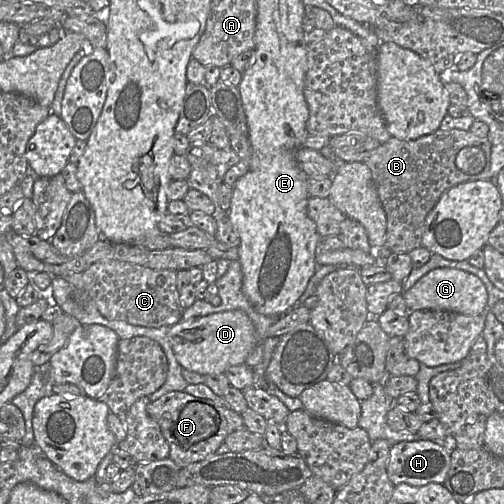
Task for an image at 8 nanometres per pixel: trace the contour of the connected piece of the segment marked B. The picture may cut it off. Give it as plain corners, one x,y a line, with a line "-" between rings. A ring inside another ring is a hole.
439,128
415,140
401,140
391,136
387,142
381,144
363,162
371,171
387,221
385,242
381,247
374,248
375,257
387,259
393,253
409,253
422,246
426,216
447,189
468,181
493,180
490,171
490,155
491,143
488,137
478,137
470,130
461,129

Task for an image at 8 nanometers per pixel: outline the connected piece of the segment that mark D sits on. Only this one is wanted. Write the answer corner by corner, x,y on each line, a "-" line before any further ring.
228,310
207,316
181,320
170,327
168,337
178,363
201,375
224,373
232,366
244,364
258,343
255,326
241,310

